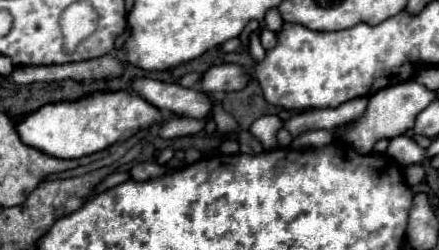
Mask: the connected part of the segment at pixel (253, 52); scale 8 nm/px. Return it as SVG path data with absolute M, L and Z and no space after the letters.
M256 32L250 36L250 48L248 48L248 54L250 54L256 62L262 62L262 60L266 58L266 50L262 48L260 38L258 38L258 34L256 34Z

